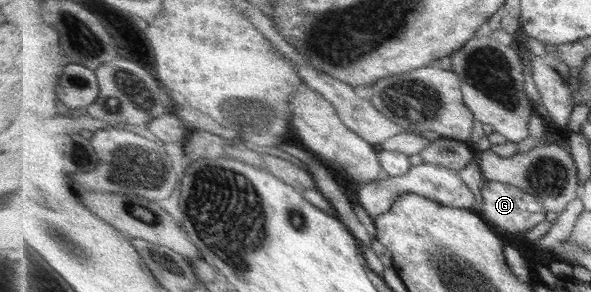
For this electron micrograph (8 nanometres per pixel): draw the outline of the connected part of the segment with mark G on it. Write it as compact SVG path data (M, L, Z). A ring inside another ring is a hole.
M486 181L481 187L483 202L477 211L493 227L502 227L502 232L524 233L548 217L542 200L518 186Z

